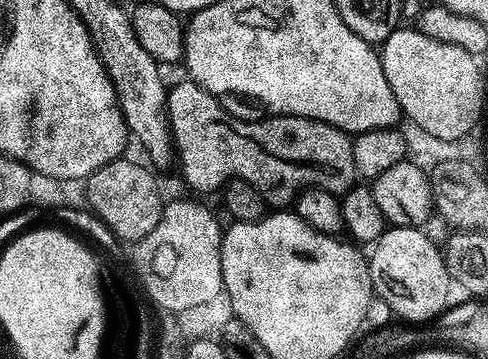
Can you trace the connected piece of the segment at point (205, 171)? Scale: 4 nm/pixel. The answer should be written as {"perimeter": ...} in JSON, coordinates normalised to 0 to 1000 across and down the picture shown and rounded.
{"perimeter":[[[381,226],[383,231],[367,231],[361,242],[352,240],[342,259],[342,337],[350,357],[350,384],[355,390],[355,421],[363,435],[363,454],[367,443],[367,476],[375,485],[375,499],[393,521],[410,546],[424,543],[430,532],[441,532],[459,518],[475,493],[498,499],[510,515],[523,521],[531,535],[533,549],[541,565],[553,571],[564,582],[580,582],[602,557],[605,546],[613,540],[623,521],[656,521],[668,532],[684,532],[689,538],[705,538],[725,521],[732,510],[732,479],[727,471],[727,451],[723,448],[723,415],[719,412],[721,390],[715,384],[713,368],[693,365],[682,348],[660,343],[648,331],[627,331],[625,326],[609,326],[607,320],[566,320],[557,318],[555,331],[539,331],[533,343],[504,343],[498,331],[488,331],[482,320],[471,320],[461,301],[455,298],[451,279],[432,256],[422,253],[408,231],[398,226]]]}

